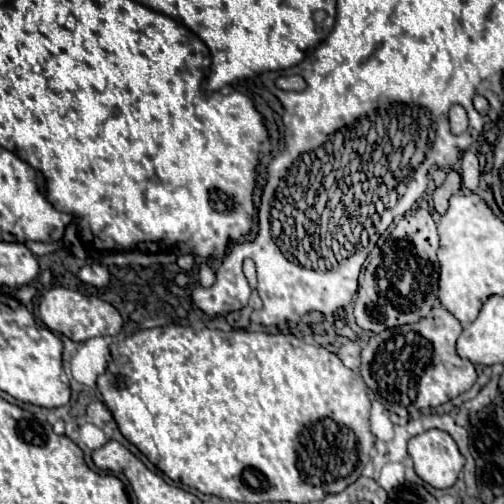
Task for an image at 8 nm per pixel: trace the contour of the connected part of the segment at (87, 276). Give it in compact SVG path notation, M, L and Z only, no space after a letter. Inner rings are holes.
M93 262L93 264L87 264L79 270L79 278L89 284L89 286L95 286L95 288L103 288L109 284L109 270L105 264L99 264L99 262Z

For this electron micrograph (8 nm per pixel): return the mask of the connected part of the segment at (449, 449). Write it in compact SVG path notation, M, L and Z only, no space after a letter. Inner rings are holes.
M427 430L411 438L409 456L415 474L433 488L451 488L465 464L455 440L443 430Z

